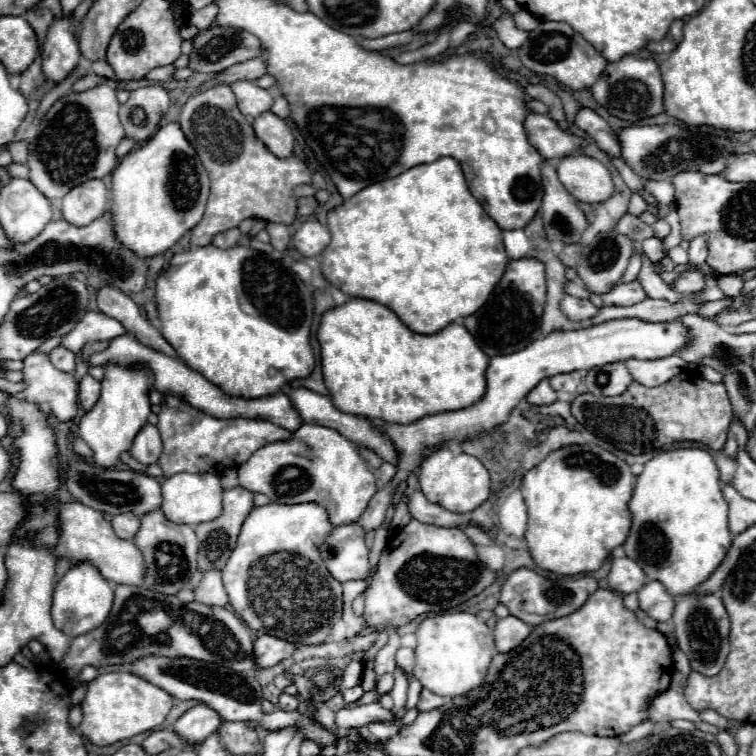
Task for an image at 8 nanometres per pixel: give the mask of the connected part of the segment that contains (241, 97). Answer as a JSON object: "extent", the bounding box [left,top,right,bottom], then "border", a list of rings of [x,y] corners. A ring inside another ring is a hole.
{"extent":[232,81,272,117],"border":[[[238,81],[232,85],[242,115],[258,117],[272,107],[272,95],[252,81]]]}

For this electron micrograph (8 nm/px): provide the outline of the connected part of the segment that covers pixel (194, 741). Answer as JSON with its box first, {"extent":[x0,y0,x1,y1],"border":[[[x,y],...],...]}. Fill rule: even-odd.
{"extent":[174,705,222,747],"border":[[[196,705],[192,709],[188,709],[174,725],[174,733],[190,747],[200,745],[208,735],[212,735],[218,727],[220,727],[222,719],[220,715],[206,707],[206,705]]]}

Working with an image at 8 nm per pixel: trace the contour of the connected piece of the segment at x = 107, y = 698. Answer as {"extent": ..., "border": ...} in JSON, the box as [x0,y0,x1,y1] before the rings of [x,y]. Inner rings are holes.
{"extent":[80,671,172,745],"border":[[[112,671],[90,681],[86,697],[82,701],[82,709],[84,719],[80,723],[80,733],[86,735],[94,745],[112,745],[138,733],[158,729],[172,709],[172,697],[164,689],[130,671]]]}

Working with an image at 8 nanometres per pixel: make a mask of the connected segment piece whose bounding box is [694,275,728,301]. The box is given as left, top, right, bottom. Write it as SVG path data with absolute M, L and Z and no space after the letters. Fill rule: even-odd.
M706 275L706 281L708 281L706 291L696 293L696 295L694 295L696 299L702 299L702 301L716 301L716 299L726 299L726 297L728 297L728 295L724 295L724 291L720 291L720 289L718 289L718 285L716 285L716 279L714 279L714 277Z

